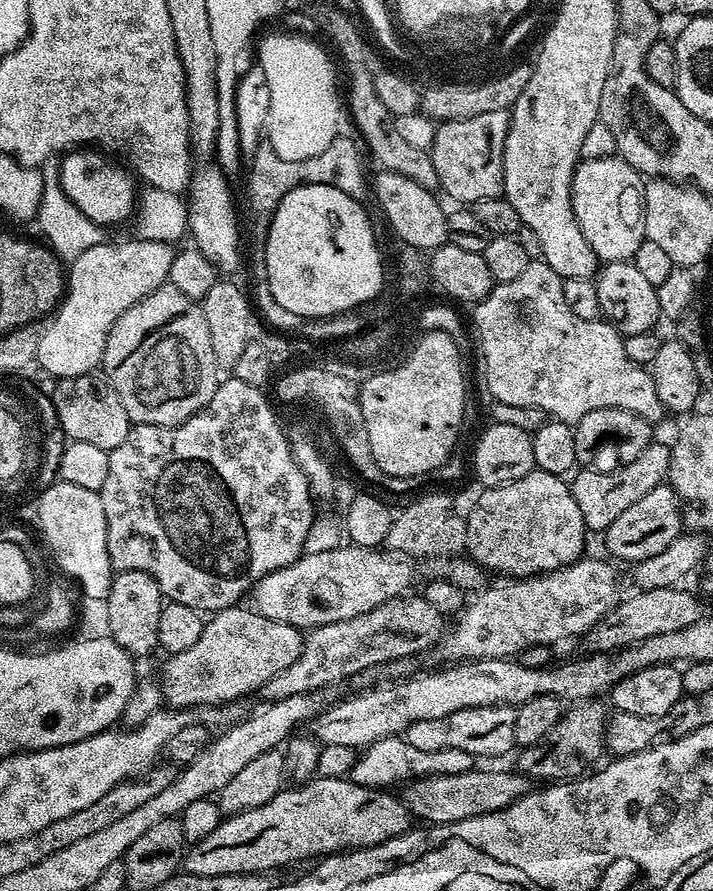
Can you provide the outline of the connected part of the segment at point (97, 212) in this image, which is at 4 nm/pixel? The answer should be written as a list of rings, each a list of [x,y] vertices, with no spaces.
[[[72,150],[64,158],[58,164],[62,190],[66,198],[74,202],[86,218],[90,218],[90,222],[101,226],[120,224],[127,216],[129,219],[133,215],[138,204],[138,188],[132,185],[133,177],[123,163],[109,158],[100,150]]]

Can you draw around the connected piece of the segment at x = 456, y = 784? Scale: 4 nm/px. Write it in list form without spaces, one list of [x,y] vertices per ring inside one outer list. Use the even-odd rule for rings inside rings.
[[[473,770],[466,774],[442,774],[441,776],[421,776],[405,783],[402,799],[417,821],[425,820],[428,826],[453,824],[466,818],[478,818],[482,814],[511,808],[515,800],[527,796],[530,781],[518,771],[479,772]],[[404,791],[404,792],[403,792]]]

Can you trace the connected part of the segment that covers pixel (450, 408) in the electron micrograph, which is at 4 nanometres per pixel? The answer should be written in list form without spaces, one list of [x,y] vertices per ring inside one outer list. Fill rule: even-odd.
[[[435,333],[432,336],[428,336],[424,343],[419,343],[419,351],[415,356],[412,356],[412,360],[400,368],[399,372],[392,372],[386,376],[377,377],[376,380],[365,379],[363,383],[359,385],[360,389],[360,409],[358,411],[359,417],[364,418],[364,430],[363,435],[369,442],[370,450],[372,451],[374,462],[378,467],[386,473],[386,475],[397,476],[398,478],[412,480],[417,478],[416,476],[424,476],[427,474],[435,473],[437,468],[440,468],[443,463],[447,462],[449,456],[457,447],[456,439],[460,436],[460,427],[464,424],[464,407],[468,404],[468,389],[470,384],[463,381],[460,377],[460,360],[462,359],[462,348],[454,348],[452,341],[448,340],[447,336],[439,335]]]

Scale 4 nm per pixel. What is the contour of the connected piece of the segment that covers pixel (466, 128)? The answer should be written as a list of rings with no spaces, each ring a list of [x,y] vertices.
[[[490,110],[478,118],[445,120],[436,129],[430,149],[439,187],[460,206],[477,204],[482,198],[494,198],[504,190],[504,143],[508,133],[508,112]]]

